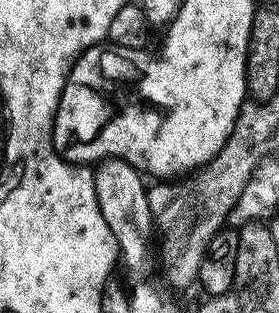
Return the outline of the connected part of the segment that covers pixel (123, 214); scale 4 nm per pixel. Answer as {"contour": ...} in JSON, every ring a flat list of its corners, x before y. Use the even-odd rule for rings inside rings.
{"contour":[[112,158,98,163,93,172,93,185,99,202,99,210,111,234,115,234,120,259,131,271,145,276,153,262,155,264,155,229,147,184,144,184,141,179,143,179,142,173,132,164]]}

